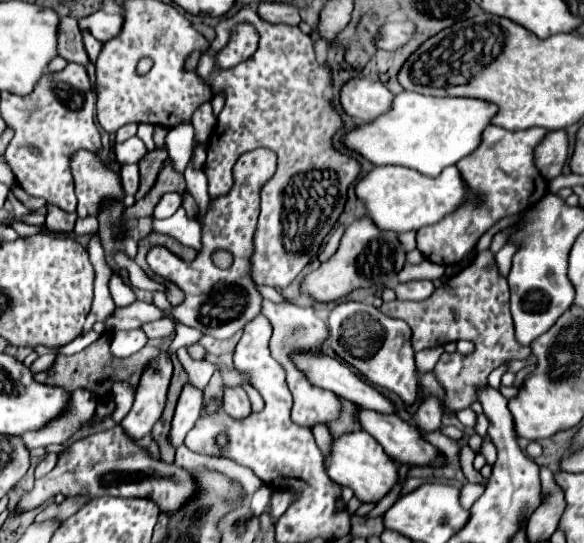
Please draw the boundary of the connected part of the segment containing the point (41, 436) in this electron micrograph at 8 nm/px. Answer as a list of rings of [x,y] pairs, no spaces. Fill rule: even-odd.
[[[84,389],[74,391],[70,395],[66,409],[56,419],[52,419],[50,423],[46,423],[36,431],[28,431],[22,435],[24,445],[28,449],[34,449],[34,447],[46,447],[50,443],[68,441],[76,431],[82,429],[82,425],[86,425],[92,419],[94,407],[96,407],[96,399],[90,391]]]

